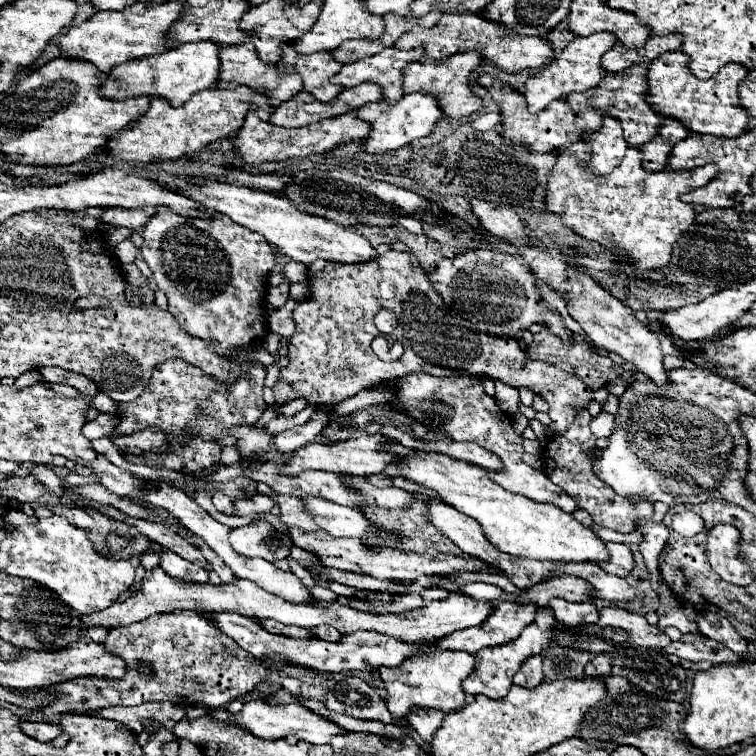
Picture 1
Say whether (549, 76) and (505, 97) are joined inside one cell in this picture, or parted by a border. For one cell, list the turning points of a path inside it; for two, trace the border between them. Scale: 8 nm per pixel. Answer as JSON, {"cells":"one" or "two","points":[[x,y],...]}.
{"cells":"two","points":[[522,93],[527,103],[527,110],[530,110],[532,113],[546,110],[547,106],[555,100],[565,99]]}

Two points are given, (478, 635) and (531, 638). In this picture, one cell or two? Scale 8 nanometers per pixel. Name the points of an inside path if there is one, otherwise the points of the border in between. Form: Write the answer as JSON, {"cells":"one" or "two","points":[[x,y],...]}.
{"cells":"two","points":[[476,655],[483,648],[507,645],[507,642],[515,641],[515,638],[518,638],[519,634],[522,634],[522,631],[535,621],[540,607]]}

